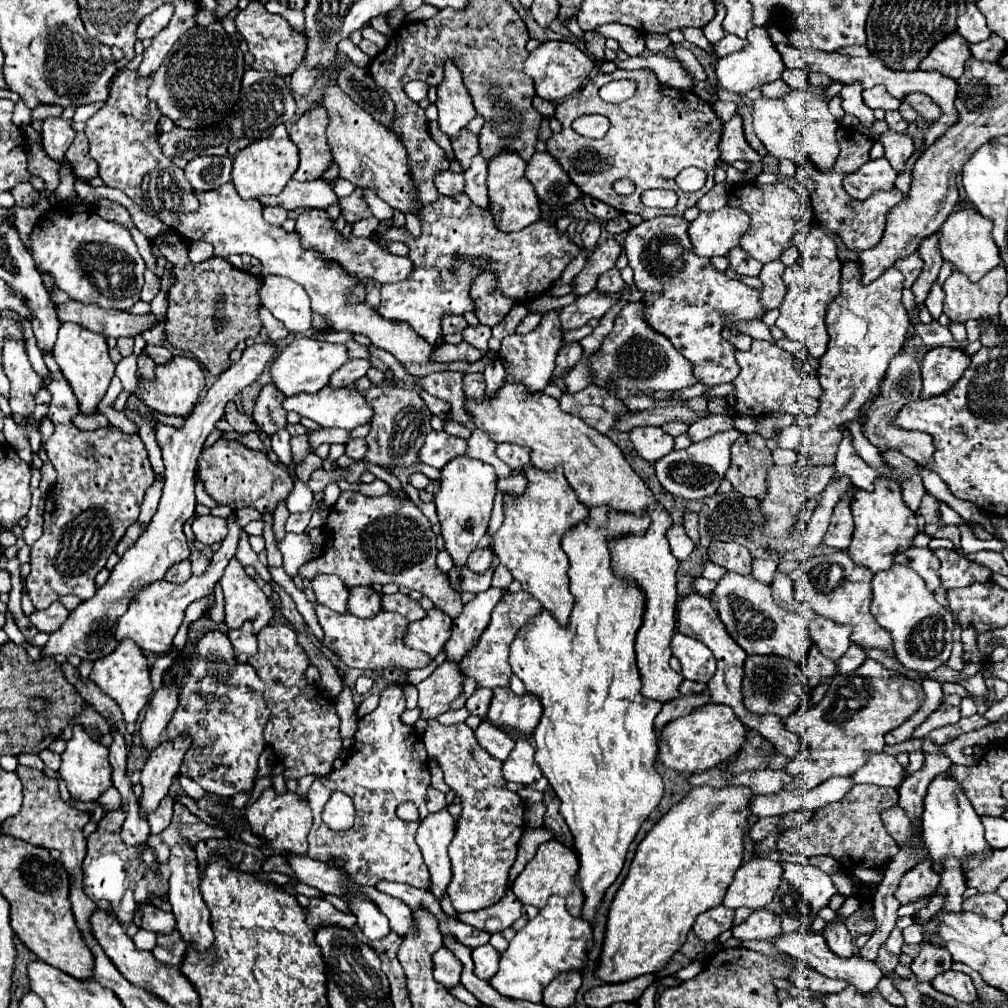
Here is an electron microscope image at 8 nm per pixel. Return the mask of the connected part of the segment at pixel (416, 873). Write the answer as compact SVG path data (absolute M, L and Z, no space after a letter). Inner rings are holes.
M402 684L386 686L380 692L378 708L358 722L358 732L354 736L356 744L352 746L344 766L340 770L332 770L332 774L310 786L308 806L312 808L314 824L308 836L308 856L314 860L328 860L330 856L346 858L348 874L360 886L374 886L380 880L390 880L428 890L430 874L414 840L420 822L404 822L396 816L396 808L402 802L414 802L420 812L420 820L428 816L428 754L418 732L400 720L400 714L406 710L404 702ZM334 790L348 794L356 808L356 822L344 832L330 830L320 818L322 808Z

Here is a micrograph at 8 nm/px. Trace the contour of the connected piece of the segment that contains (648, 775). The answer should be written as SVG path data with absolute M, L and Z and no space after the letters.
M608 506L590 508L590 516L570 528L562 536L562 550L570 558L570 592L576 598L568 626L560 626L556 618L542 610L536 618L530 618L516 634L510 646L512 672L524 682L526 690L536 694L542 702L542 718L532 734L536 748L536 764L548 778L562 806L560 812L566 818L580 858L580 870L576 884L582 888L586 900L582 918L592 920L596 906L604 890L616 880L624 866L624 856L634 840L640 824L658 806L664 794L662 776L654 770L654 758L658 752L658 736L654 730L654 718L662 704L652 702L640 694L640 674L634 656L634 638L644 616L644 592L612 570L612 558L608 542L628 534L644 534L650 526L650 516L636 518L632 512L610 510Z

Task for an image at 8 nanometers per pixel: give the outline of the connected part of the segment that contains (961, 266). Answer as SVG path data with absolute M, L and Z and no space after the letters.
M958 210L948 216L940 228L940 254L954 264L954 270L964 272L972 282L980 280L986 272L1000 264L1000 250L992 238L992 222L978 210Z

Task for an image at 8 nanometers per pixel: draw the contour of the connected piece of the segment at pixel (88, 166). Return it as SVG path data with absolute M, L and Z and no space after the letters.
M78 132L72 146L66 152L66 162L70 164L70 170L82 178L82 180L92 180L98 176L98 166L88 154L88 140L84 138L84 132Z

